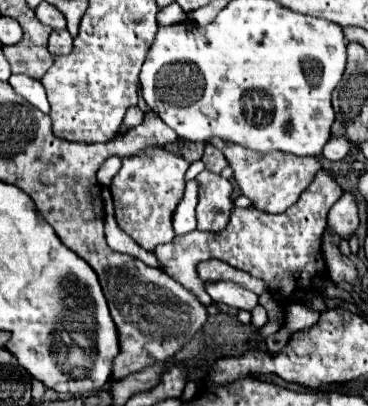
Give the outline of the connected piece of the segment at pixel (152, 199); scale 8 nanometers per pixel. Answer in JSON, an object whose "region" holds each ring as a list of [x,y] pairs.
{"region":[[[160,147],[146,149],[126,159],[122,157],[122,169],[110,185],[114,217],[120,229],[124,229],[146,251],[154,251],[156,245],[170,243],[170,239],[174,239],[176,233],[172,229],[172,213],[184,195],[184,175],[188,167],[190,163],[184,157]]]}

